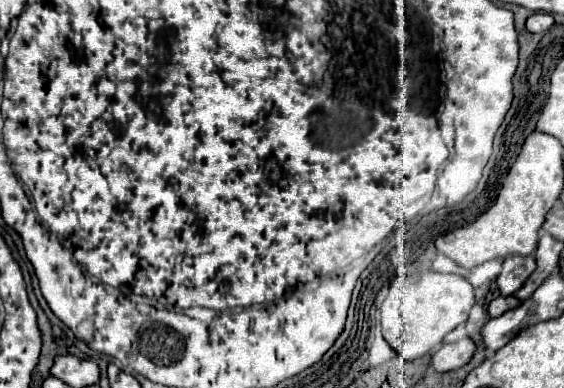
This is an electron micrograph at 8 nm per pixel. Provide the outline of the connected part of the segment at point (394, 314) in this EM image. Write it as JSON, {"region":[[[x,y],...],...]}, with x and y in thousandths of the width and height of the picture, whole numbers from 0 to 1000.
{"region":[[[711,706],[697,722],[690,763],[672,794],[676,861],[693,897],[700,897],[715,928],[736,928],[754,918],[761,902],[775,902],[803,845],[821,835],[832,799],[842,784],[839,737],[810,706]]]}

